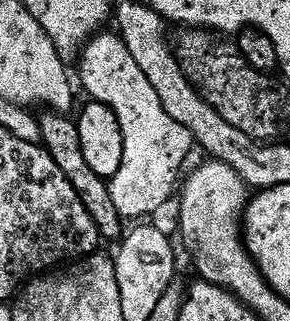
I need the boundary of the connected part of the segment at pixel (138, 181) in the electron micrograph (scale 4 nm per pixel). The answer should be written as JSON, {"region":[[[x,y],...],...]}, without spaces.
{"region":[[[108,33],[98,34],[88,49],[88,57],[81,59],[80,81],[91,100],[106,103],[106,107],[114,111],[122,131],[122,163],[110,179],[114,207],[121,218],[147,218],[144,216],[162,208],[172,188],[173,193],[177,188],[180,164],[194,149],[190,131],[166,115],[158,99],[158,91],[148,85],[146,75],[142,75],[142,67],[138,67],[138,63],[128,57],[121,42],[114,37],[112,41]]]}

